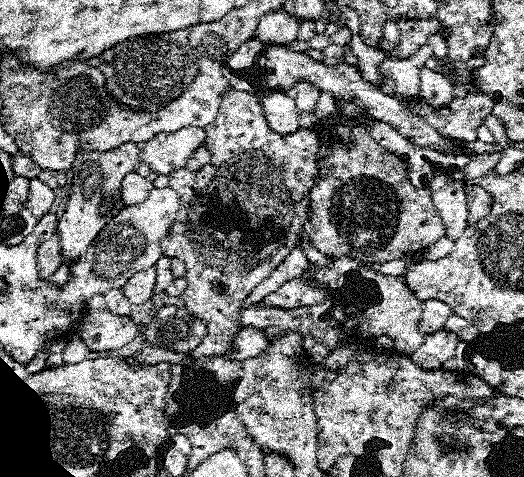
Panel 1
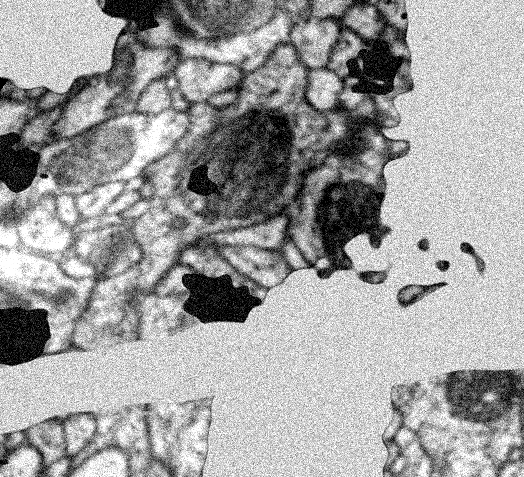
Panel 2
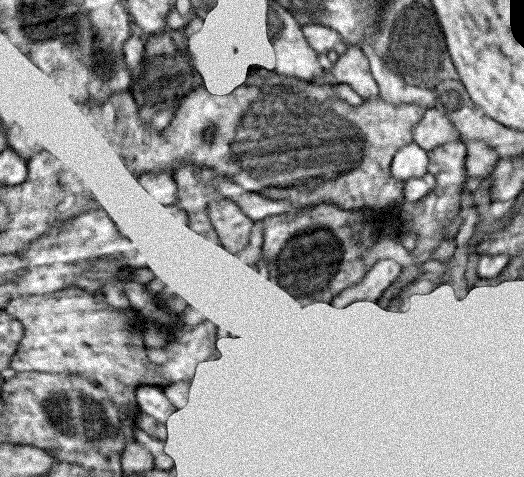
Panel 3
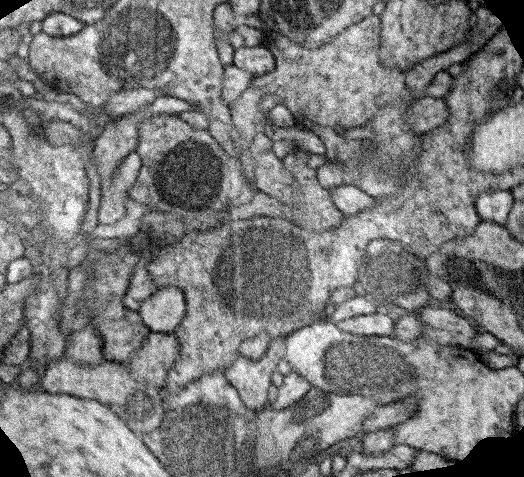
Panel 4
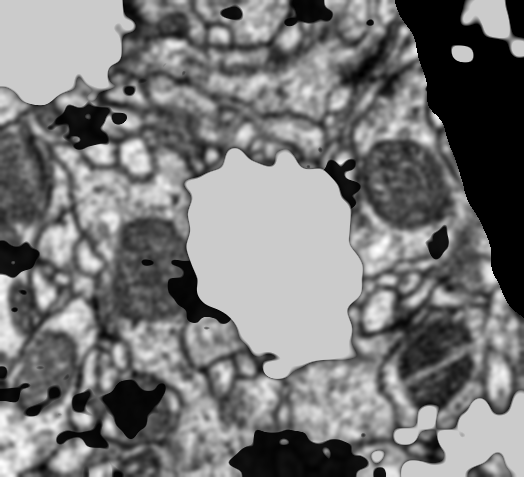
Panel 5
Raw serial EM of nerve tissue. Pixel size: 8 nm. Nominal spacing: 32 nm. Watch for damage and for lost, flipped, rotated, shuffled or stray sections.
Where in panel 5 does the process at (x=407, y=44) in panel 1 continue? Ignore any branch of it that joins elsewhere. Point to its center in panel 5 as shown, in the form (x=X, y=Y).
(x=251, y=20)

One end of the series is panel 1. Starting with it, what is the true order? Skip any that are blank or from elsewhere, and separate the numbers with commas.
1, 2, 3, 4, 5

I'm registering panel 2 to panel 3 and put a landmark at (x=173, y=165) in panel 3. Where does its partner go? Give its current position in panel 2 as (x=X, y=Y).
(x=173, y=259)

